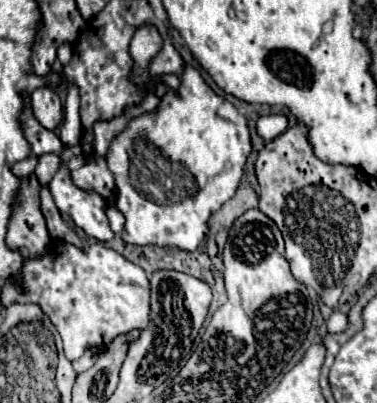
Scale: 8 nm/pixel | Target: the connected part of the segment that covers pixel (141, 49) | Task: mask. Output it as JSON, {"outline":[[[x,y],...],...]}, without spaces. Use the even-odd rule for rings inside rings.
{"outline":[[[150,25],[138,27],[138,31],[134,33],[132,43],[130,43],[130,55],[136,63],[134,69],[138,69],[138,73],[146,75],[148,63],[160,51],[160,47],[162,47],[162,39],[158,37],[156,27],[150,27]]]}

